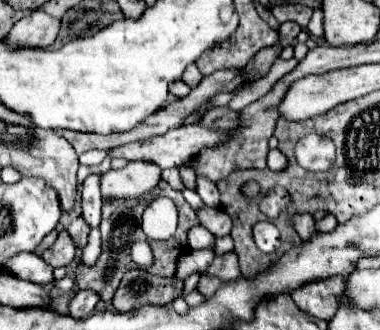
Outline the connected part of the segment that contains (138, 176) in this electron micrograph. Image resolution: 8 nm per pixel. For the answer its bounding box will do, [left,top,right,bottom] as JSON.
[100,162,160,202]

